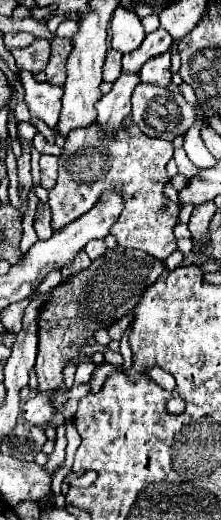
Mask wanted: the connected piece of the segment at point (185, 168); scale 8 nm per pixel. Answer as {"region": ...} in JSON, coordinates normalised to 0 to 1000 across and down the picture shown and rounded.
{"region":[[[824,283],[792,285],[783,304],[801,315],[805,331],[851,344],[869,344],[905,327],[851,306],[842,292]]]}

